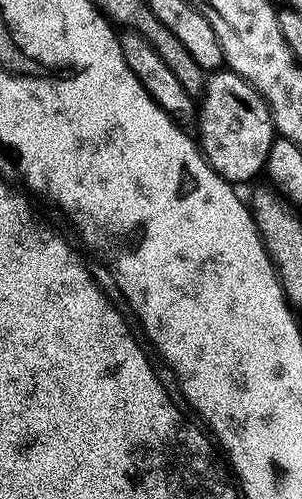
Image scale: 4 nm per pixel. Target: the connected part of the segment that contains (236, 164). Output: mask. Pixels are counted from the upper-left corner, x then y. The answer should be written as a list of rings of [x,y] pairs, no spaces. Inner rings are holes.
[[[220,68],[206,75],[202,95],[197,102],[197,118],[198,114],[197,145],[200,153],[203,154],[204,161],[211,166],[215,174],[226,182],[240,184],[239,182],[249,181],[258,172],[267,153],[273,150],[273,143],[277,138],[275,125],[271,122],[271,112],[267,108],[267,101],[240,74]]]

